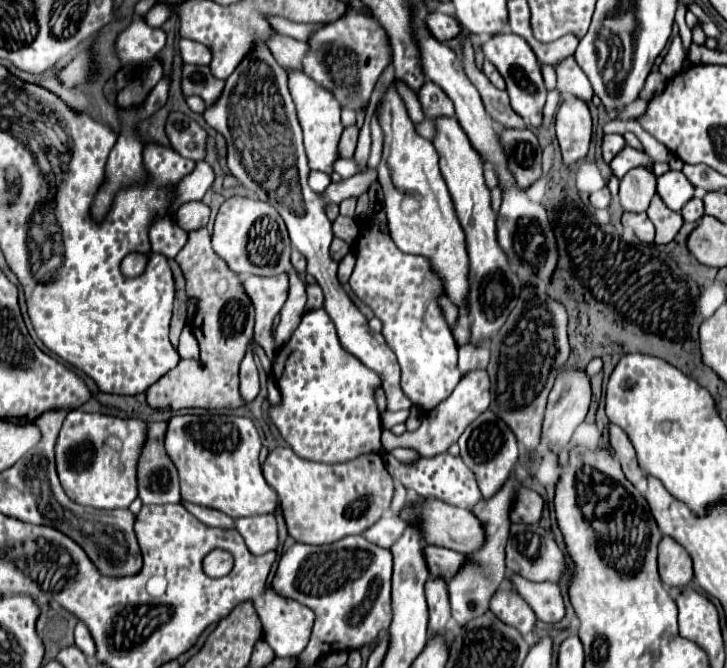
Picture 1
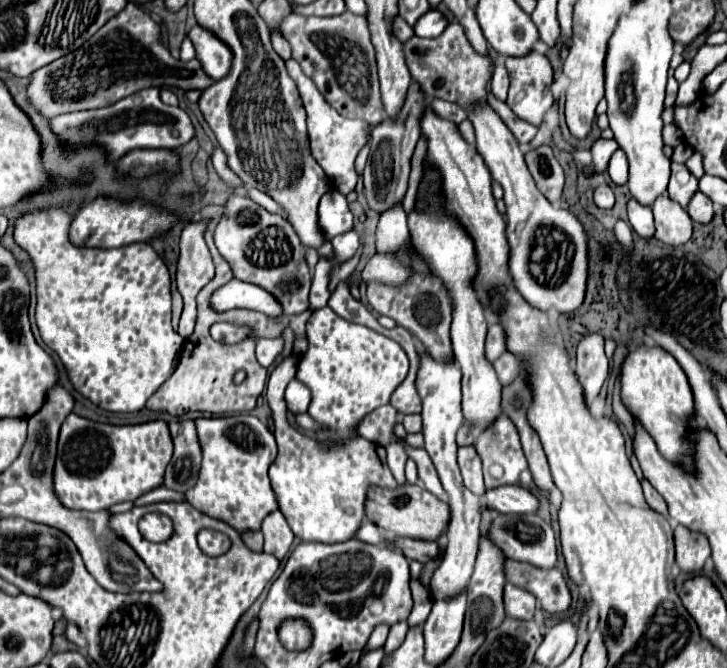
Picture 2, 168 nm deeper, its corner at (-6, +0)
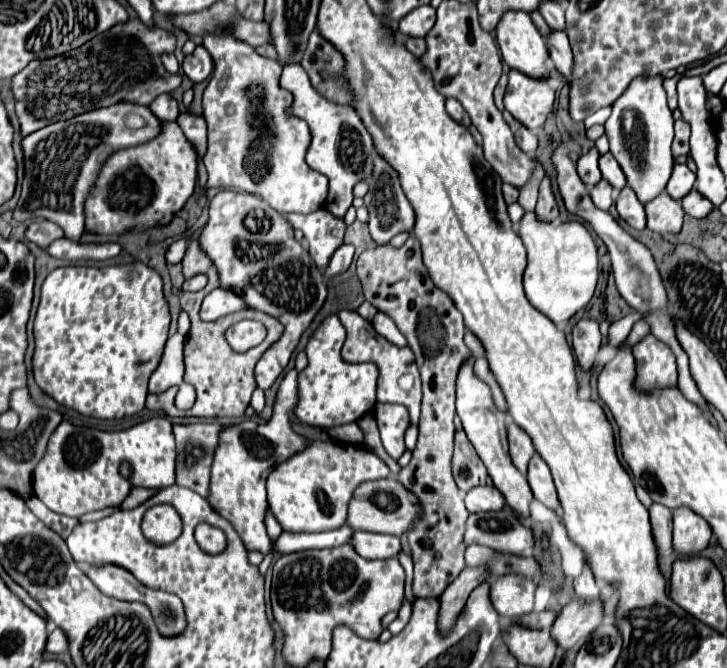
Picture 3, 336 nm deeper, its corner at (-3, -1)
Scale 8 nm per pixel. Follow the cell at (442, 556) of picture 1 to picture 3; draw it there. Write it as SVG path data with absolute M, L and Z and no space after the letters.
M355 531L351 537L351 545L353 545L355 553L359 553L365 559L397 557L397 553L401 551L399 537L369 533L369 531Z

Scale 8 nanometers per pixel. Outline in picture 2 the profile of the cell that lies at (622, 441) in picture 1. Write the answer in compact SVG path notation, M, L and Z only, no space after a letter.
M644 478L642 480L642 488L644 488L644 496L646 496L646 502L656 510L656 512L660 512L660 514L664 514L664 516L668 516L666 514L666 506L664 506L664 500L660 498L660 494L654 490L654 486Z

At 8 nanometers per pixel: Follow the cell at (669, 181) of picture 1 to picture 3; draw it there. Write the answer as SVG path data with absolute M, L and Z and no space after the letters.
M675 163L673 175L667 183L667 193L679 201L689 193L689 189L693 189L693 183L695 183L695 173L687 165Z

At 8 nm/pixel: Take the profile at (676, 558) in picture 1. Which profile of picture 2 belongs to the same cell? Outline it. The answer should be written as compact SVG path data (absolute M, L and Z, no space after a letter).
M674 526L676 540L676 564L684 574L698 574L710 556L708 540L684 526Z

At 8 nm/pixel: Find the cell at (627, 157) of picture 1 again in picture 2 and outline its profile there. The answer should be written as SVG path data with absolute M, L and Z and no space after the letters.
M624 150L614 152L614 156L610 158L608 174L610 174L614 184L626 184L628 182L628 158L626 158Z

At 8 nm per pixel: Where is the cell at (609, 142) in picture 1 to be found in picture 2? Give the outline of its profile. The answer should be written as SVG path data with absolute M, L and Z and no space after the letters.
M600 138L598 142L594 142L594 146L592 146L592 158L594 158L594 166L596 168L594 170L586 168L586 174L604 172L608 168L608 162L610 162L610 158L612 158L612 154L614 154L616 148L618 148L618 144L614 142L614 138L610 138L610 140Z

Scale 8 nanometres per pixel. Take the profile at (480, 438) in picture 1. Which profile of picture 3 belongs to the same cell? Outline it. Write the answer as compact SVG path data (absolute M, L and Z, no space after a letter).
M515 423L507 425L507 433L509 433L509 453L513 459L513 465L525 475L527 465L529 465L531 457L535 455L535 447L533 447L529 435L525 435L525 431L521 427L517 427Z

